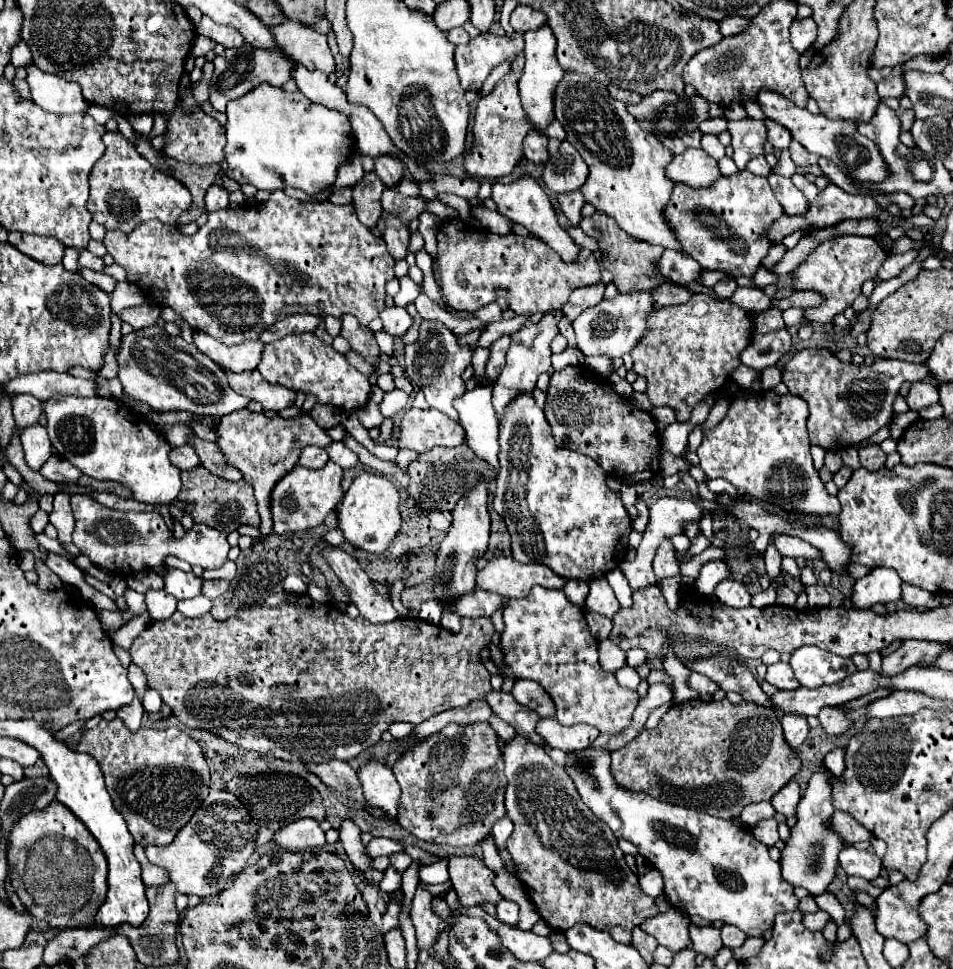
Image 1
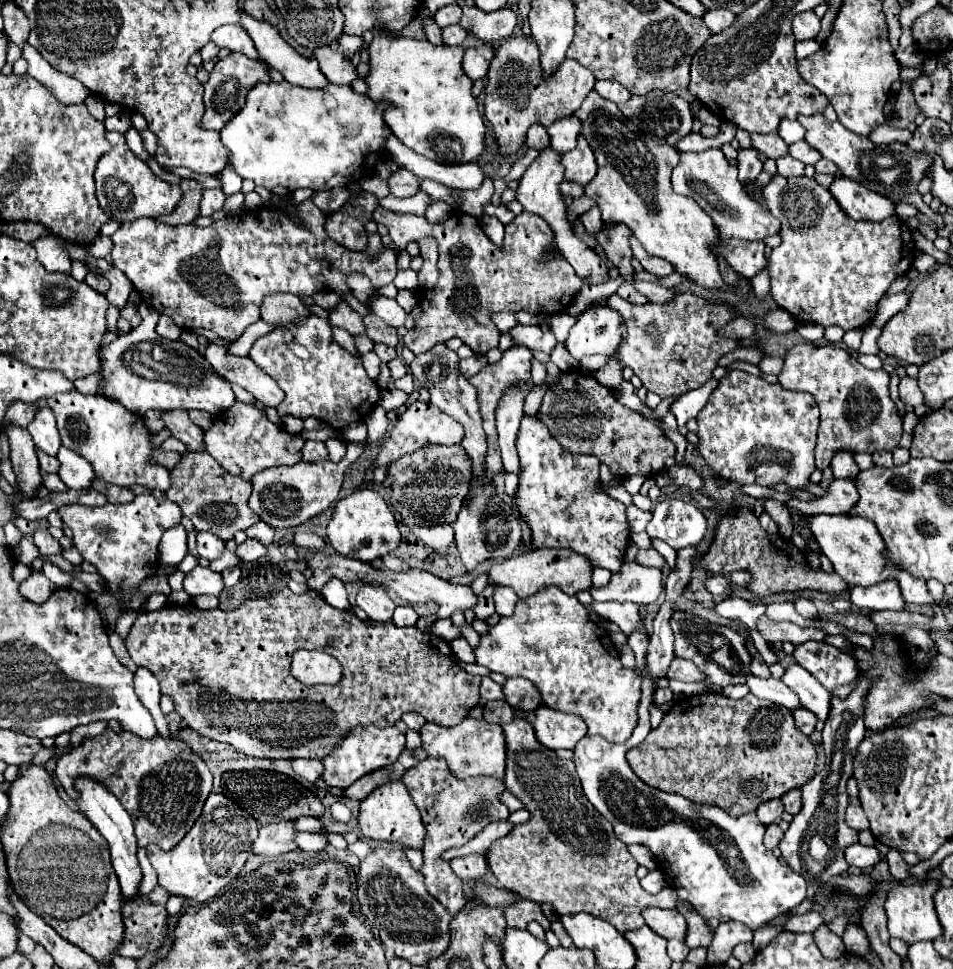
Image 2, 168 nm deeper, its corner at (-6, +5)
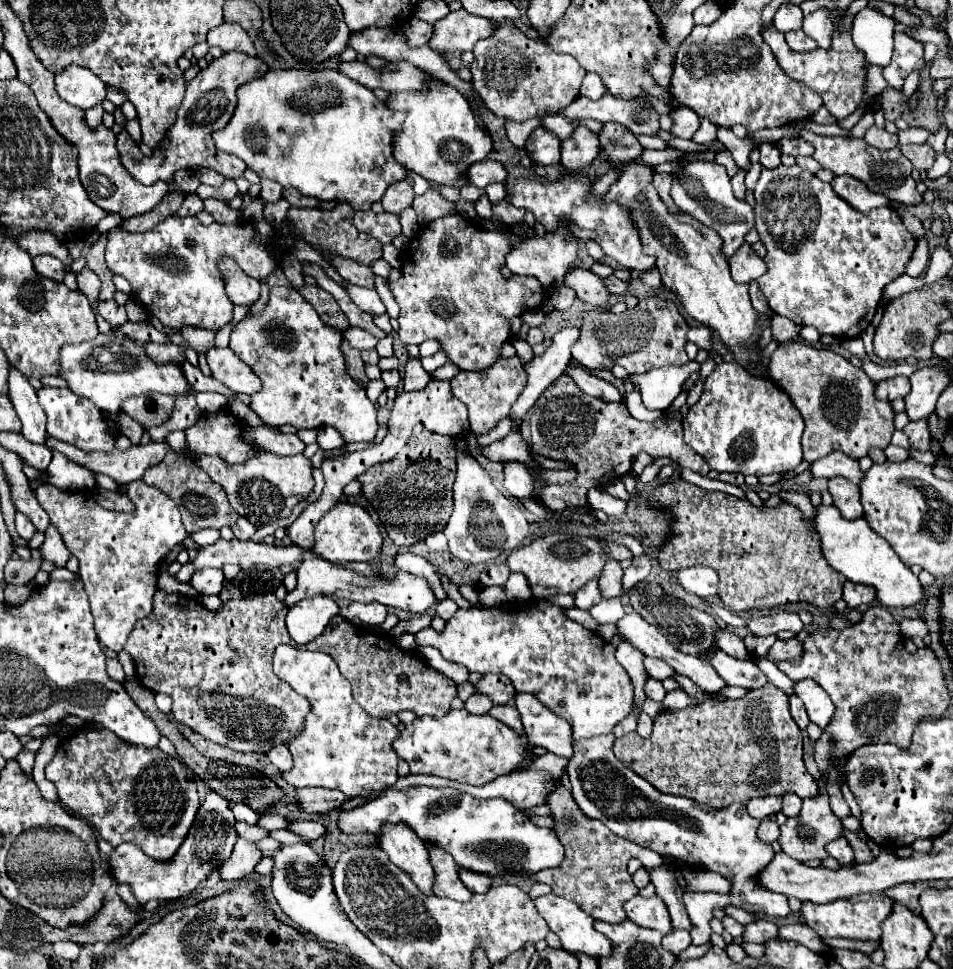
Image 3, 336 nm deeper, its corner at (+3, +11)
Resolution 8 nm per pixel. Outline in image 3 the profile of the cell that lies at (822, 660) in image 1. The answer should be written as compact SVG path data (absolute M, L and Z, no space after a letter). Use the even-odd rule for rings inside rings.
M790 638L790 640L786 640L786 642L776 640L774 646L768 650L766 658L768 658L770 662L778 664L778 662L782 662L782 660L798 660L798 658L802 656L802 652L804 652L804 650L802 650L802 642L800 642L798 638Z

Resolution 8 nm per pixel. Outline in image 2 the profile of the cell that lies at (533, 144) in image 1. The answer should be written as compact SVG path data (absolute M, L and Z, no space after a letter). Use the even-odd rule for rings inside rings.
M531 126L529 128L529 132L527 132L527 146L529 148L535 148L535 150L547 150L549 148L549 142L551 142L551 138L549 138L549 134L547 134L547 130L543 128L543 126Z

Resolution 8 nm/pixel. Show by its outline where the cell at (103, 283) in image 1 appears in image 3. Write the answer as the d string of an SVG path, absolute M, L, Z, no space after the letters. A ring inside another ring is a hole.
M84 268L84 270L78 274L78 290L80 290L80 292L84 292L84 296L88 296L88 302L90 302L90 304L92 304L92 308L94 308L94 306L96 306L96 302L98 302L100 278L98 278L92 270Z

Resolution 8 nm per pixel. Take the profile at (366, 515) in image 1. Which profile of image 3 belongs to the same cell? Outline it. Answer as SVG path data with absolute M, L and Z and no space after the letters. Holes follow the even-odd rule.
M338 502L316 526L316 544L312 546L314 554L332 562L332 564L346 564L346 562L372 562L382 546L382 534L378 524L372 516L358 504Z

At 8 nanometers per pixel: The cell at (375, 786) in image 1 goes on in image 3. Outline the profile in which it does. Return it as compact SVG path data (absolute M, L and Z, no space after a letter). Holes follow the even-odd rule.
M384 824L384 834L380 836L380 848L390 856L392 864L396 864L402 872L412 876L412 882L424 892L432 896L434 872L428 860L426 846L416 838L416 834L404 824Z

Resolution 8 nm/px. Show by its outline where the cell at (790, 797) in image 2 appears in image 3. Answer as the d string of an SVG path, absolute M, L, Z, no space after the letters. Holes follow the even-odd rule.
M784 794L782 800L784 800L784 808L782 808L782 812L784 812L786 816L798 816L798 814L800 814L800 808L802 808L802 800L800 800L800 796Z

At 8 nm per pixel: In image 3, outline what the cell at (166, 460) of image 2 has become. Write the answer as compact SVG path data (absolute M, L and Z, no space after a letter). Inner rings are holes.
M48 438L48 442L46 442L46 446L50 448L50 450L54 450L54 452L62 452L68 460L72 460L72 462L76 462L76 464L80 464L80 466L84 466L84 468L88 468L88 470L92 470L92 472L100 472L100 474L106 474L106 476L110 476L114 482L118 482L120 486L128 486L130 482L134 482L134 480L140 480L142 476L144 476L144 472L148 470L148 468L152 468L152 466L156 466L164 456L166 456L166 452L170 450L168 448L168 444L164 444L164 442L148 442L146 446L132 446L132 448L128 448L128 450L112 450L112 452L84 452L84 450L80 450L80 448L72 448L70 444L64 444L64 442L60 442L60 440L56 440L56 438Z

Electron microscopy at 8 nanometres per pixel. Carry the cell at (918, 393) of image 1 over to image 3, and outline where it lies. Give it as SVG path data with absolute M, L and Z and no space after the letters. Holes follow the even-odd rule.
M894 376L888 380L882 380L876 384L876 398L878 400L896 400L896 398L904 398L910 392L910 382L906 376Z

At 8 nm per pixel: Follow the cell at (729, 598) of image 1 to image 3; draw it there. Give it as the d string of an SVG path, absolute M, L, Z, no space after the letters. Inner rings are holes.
M692 566L678 572L678 582L690 594L700 598L710 598L718 592L718 576L708 566Z

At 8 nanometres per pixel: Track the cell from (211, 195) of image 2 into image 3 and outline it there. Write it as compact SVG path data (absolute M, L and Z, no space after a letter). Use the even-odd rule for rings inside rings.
M188 194L182 202L182 206L178 208L176 216L196 216L202 210L204 210L204 202L196 194Z

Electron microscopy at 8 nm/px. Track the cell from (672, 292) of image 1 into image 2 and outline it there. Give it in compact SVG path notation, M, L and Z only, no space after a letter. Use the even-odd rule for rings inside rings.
M637 282L637 290L641 290L641 294L645 294L649 298L649 302L657 302L657 304L665 304L665 302L673 300L673 296L675 296L675 292L671 288L663 288L653 282Z

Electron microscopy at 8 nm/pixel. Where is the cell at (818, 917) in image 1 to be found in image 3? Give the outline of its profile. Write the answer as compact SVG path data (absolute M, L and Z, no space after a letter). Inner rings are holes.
M756 920L756 922L750 922L744 930L744 936L742 936L742 942L756 942L756 944L764 944L772 938L776 938L778 934L778 926L770 920Z

